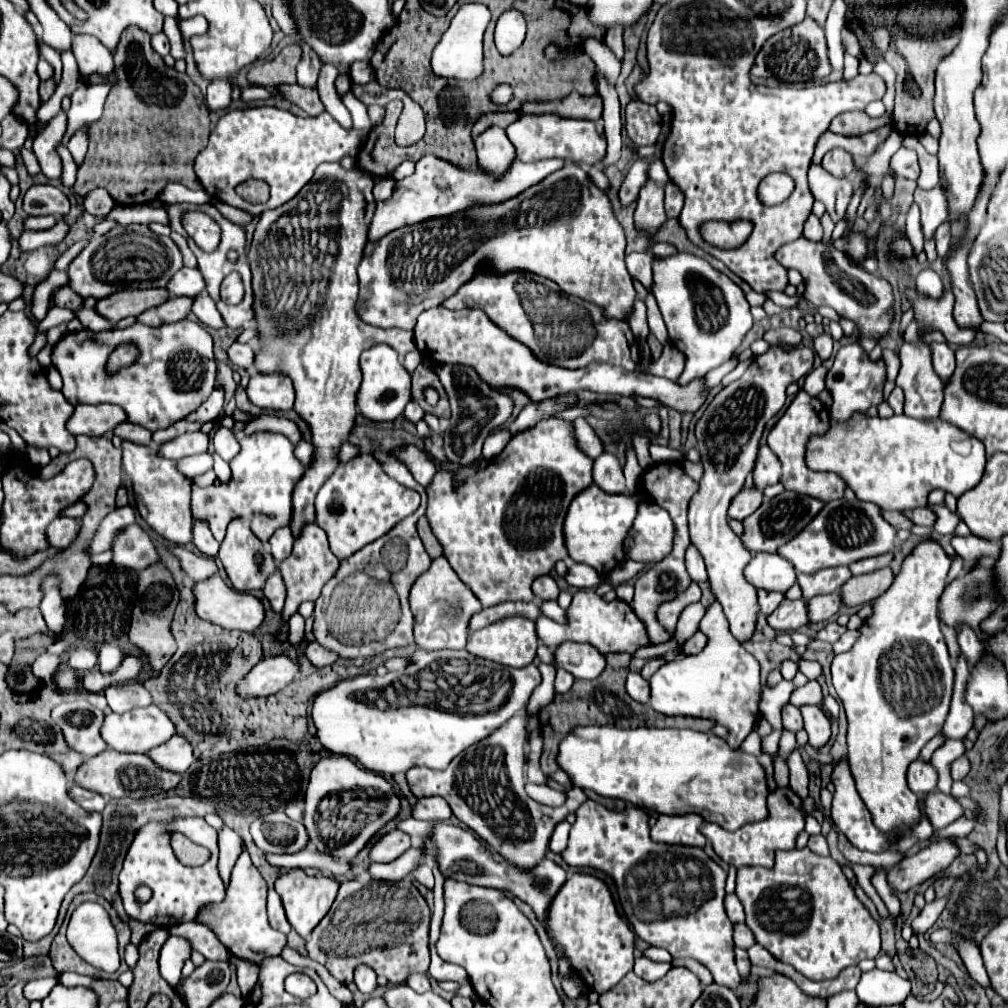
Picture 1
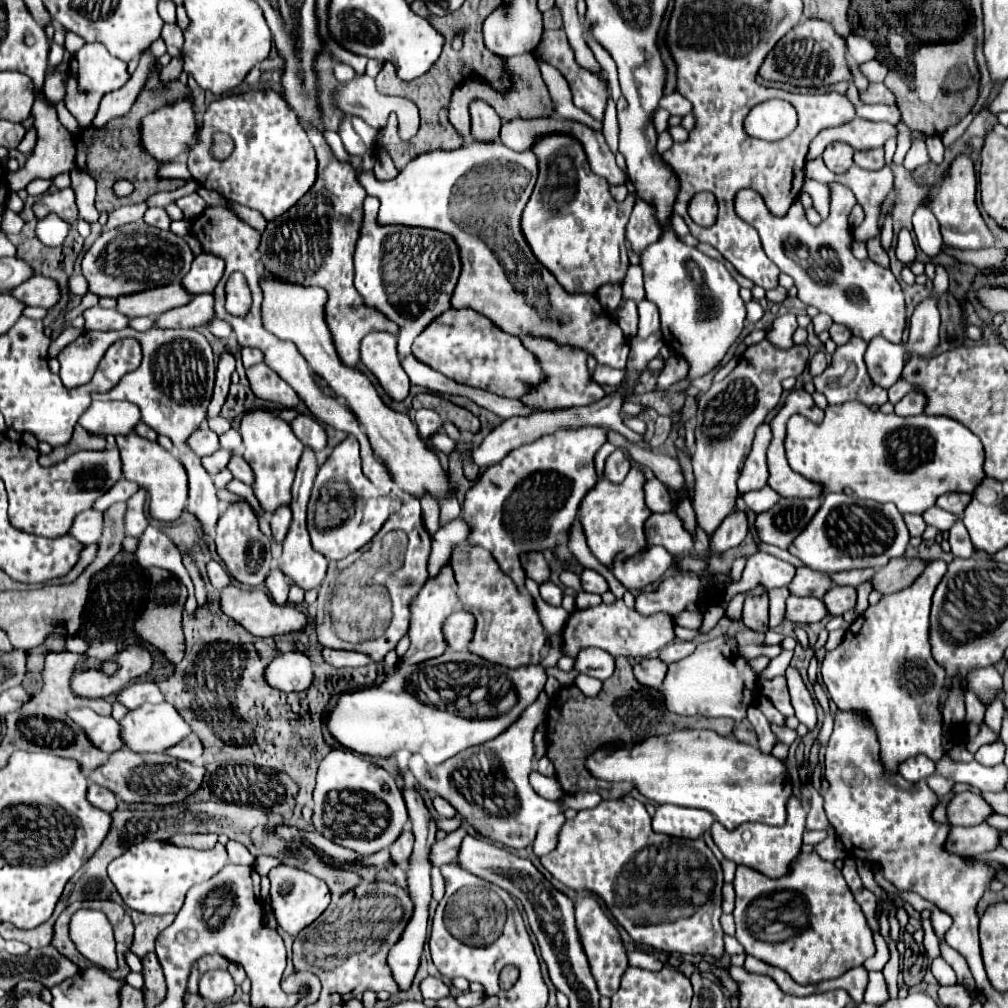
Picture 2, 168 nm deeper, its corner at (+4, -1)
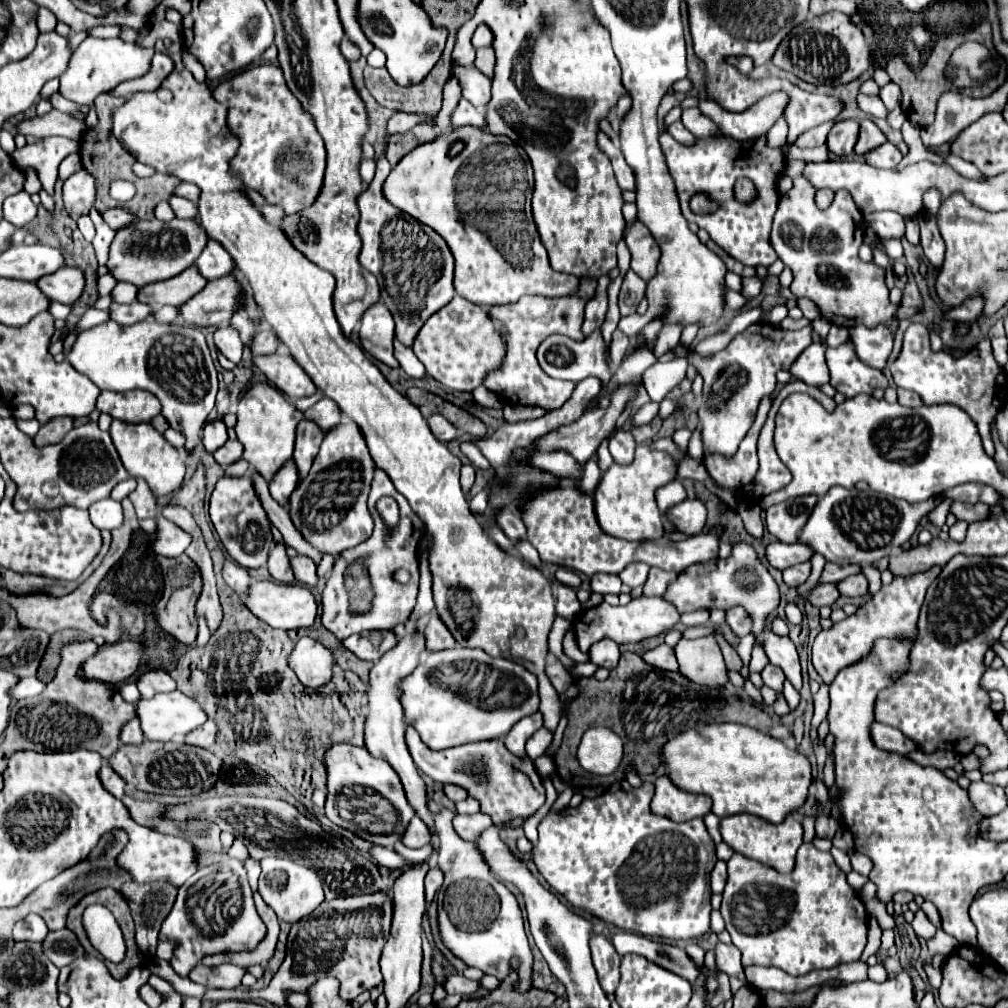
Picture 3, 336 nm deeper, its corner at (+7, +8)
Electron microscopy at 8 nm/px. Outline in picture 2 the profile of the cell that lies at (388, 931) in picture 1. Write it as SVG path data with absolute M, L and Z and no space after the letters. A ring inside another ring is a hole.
M362 882L344 892L318 922L312 922L296 936L294 968L310 970L314 974L332 974L332 998L344 998L344 1002L360 998L366 988L396 994L398 984L394 982L394 976L390 976L386 954L402 936L410 912L414 912L414 902L410 902L406 888L388 882Z

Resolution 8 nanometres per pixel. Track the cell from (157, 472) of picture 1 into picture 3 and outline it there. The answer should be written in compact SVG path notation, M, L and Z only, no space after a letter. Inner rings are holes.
M115 419L111 423L109 433L111 433L111 439L117 447L117 453L123 461L125 469L133 477L143 477L157 497L169 495L171 491L175 491L181 485L181 481L185 477L185 463L181 461L179 451L173 445L169 445L167 439L151 423L133 425L133 423L125 423L125 421Z

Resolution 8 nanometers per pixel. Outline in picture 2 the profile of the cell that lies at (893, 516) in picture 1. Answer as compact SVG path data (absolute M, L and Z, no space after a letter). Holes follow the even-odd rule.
M904 514L904 522L906 522L906 528L910 530L912 536L922 536L926 524L920 516L912 516L912 514Z

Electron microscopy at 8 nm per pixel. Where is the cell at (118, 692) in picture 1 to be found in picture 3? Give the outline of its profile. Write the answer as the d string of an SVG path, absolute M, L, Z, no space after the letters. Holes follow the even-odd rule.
M151 669L151 671L143 673L137 679L137 685L139 685L139 691L141 691L141 697L143 699L151 699L157 693L175 691L177 689L173 677L165 669Z

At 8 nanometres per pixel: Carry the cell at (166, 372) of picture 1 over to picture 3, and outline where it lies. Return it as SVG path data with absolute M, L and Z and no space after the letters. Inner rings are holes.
M107 321L81 331L73 349L67 353L67 361L103 391L151 391L159 397L163 405L161 413L169 425L185 433L185 451L191 451L199 443L201 427L215 407L217 395L217 369L199 327L155 321L139 321L123 327Z

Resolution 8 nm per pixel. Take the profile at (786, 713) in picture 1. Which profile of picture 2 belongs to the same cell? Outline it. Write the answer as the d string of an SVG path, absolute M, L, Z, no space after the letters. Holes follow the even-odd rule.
M776 676L774 680L760 678L760 690L772 700L774 708L780 710L786 718L794 716L794 708L790 704L790 694L786 690L786 678L784 676Z

